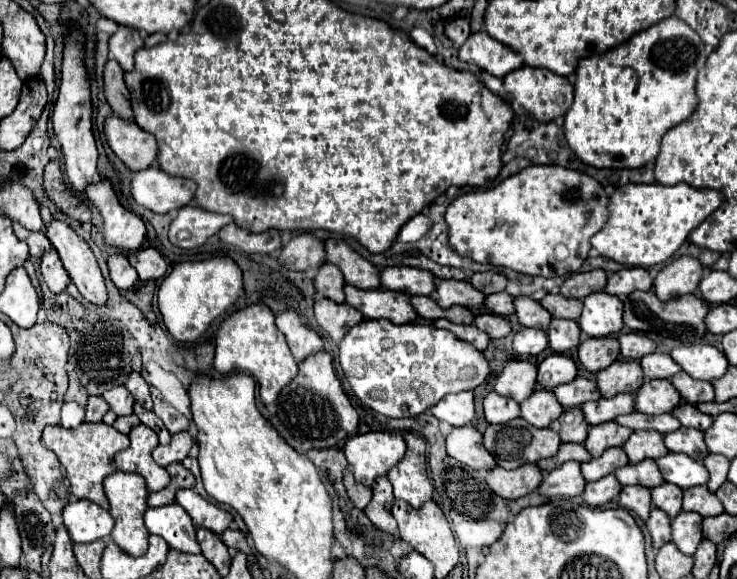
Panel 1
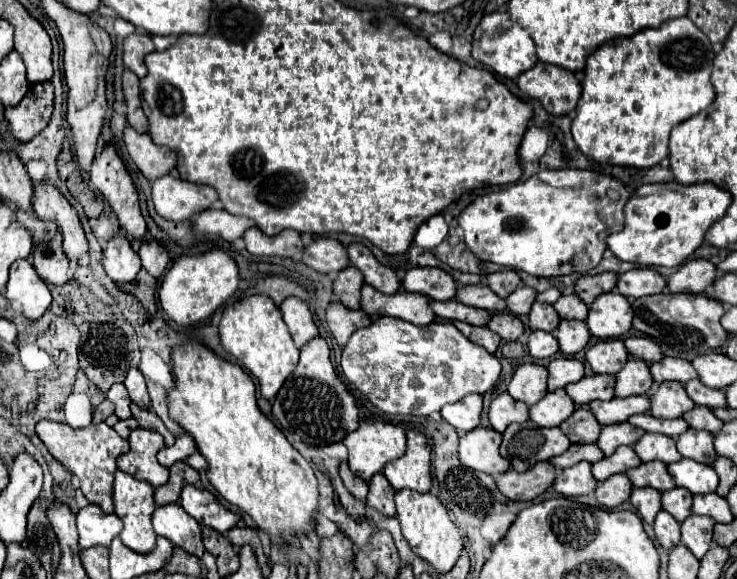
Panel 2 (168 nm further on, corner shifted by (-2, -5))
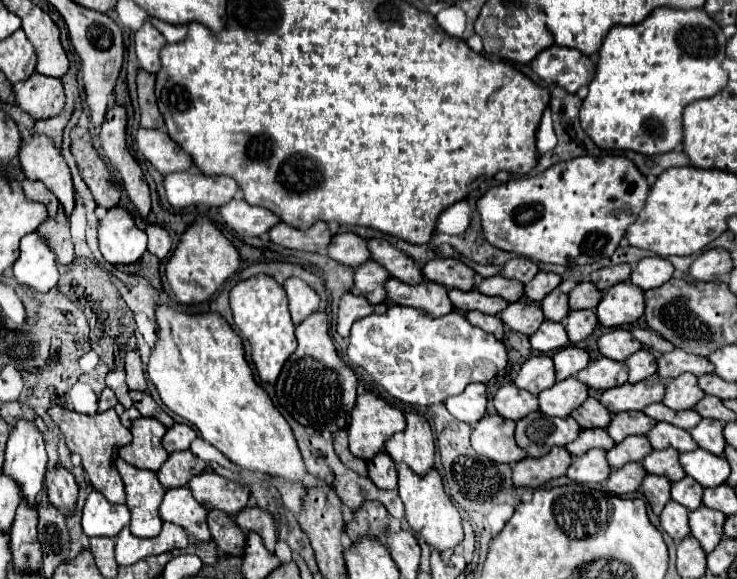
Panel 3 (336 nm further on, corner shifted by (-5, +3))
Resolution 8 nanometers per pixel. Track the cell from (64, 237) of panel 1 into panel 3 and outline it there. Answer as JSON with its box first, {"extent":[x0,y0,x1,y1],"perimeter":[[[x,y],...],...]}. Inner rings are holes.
{"extent":[20,134,76,216],"perimeter":[[[32,134],[30,140],[24,140],[20,152],[20,164],[26,178],[42,182],[60,200],[66,216],[70,216],[76,204],[74,186],[70,170],[60,152],[54,148],[52,140],[38,134]]]}

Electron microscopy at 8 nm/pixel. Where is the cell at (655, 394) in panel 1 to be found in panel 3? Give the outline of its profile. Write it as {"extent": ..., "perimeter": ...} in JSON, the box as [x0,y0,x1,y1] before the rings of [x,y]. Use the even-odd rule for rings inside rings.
{"extent":[662,374,704,410],"perimeter":[[[680,374],[678,378],[672,378],[666,384],[666,394],[662,404],[666,404],[672,410],[688,410],[694,408],[694,404],[704,396],[704,392],[696,384],[694,374]]]}

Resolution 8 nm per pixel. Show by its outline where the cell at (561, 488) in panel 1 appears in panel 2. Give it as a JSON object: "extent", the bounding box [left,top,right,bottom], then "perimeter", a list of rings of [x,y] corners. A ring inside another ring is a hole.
{"extent":[553,462,597,498],"perimeter":[[[579,462],[571,468],[557,470],[557,478],[553,488],[571,498],[571,496],[581,496],[581,494],[591,494],[597,488],[597,480],[591,474],[591,464],[589,462]]]}

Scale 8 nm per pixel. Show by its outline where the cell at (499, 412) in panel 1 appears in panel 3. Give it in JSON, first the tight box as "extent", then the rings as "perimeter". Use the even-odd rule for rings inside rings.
{"extent":[494,384,538,420],"perimeter":[[[514,384],[502,386],[494,396],[494,408],[502,418],[520,420],[530,412],[538,410],[538,400],[534,394],[516,388]]]}

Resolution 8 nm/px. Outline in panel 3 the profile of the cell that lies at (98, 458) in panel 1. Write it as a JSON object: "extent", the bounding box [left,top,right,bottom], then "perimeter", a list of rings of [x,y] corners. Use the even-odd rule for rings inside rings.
{"extent":[48,406,132,504],"perimeter":[[[52,406],[48,410],[48,416],[52,418],[52,422],[62,432],[62,436],[64,436],[66,446],[70,448],[70,452],[78,452],[82,456],[82,468],[84,468],[84,472],[86,472],[92,488],[98,490],[100,494],[104,494],[108,502],[112,502],[112,504],[124,504],[126,502],[124,484],[122,484],[122,478],[120,478],[120,474],[116,470],[114,460],[118,456],[118,450],[124,444],[130,444],[132,434],[130,434],[128,428],[124,428],[120,424],[118,414],[114,410],[106,410],[102,414],[84,416],[84,414],[66,410],[62,406]]]}

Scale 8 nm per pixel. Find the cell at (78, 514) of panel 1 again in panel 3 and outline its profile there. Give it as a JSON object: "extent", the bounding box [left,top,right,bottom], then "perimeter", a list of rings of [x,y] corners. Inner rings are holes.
{"extent":[82,492,130,536],"perimeter":[[[90,492],[82,510],[82,530],[86,536],[116,536],[130,522],[130,512],[122,504],[110,504],[100,492]]]}

